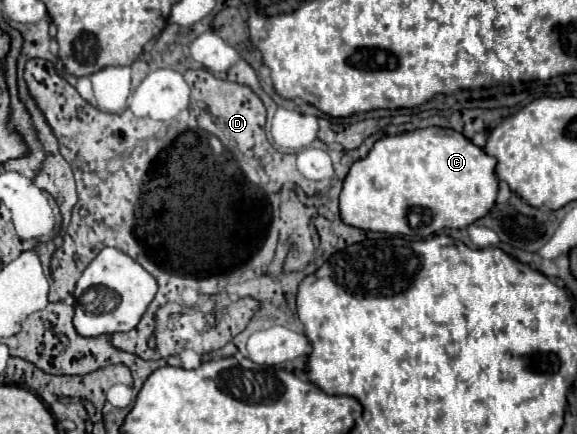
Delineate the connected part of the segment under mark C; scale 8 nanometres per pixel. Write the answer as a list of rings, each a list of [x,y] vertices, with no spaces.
[[[425,128],[425,130],[413,130],[413,132],[405,132],[405,134],[399,134],[399,136],[385,136],[381,140],[375,142],[373,150],[363,158],[363,160],[357,160],[347,178],[345,178],[345,184],[343,184],[343,192],[341,192],[341,218],[345,224],[351,224],[355,228],[361,228],[361,230],[373,230],[373,232],[387,232],[387,234],[407,234],[407,236],[417,236],[417,238],[427,238],[435,232],[439,232],[441,228],[453,228],[453,230],[461,230],[461,228],[467,228],[471,226],[473,222],[477,222],[479,218],[483,218],[485,214],[489,214],[489,210],[493,208],[495,200],[497,200],[497,192],[499,192],[499,180],[495,176],[495,166],[497,166],[497,160],[493,156],[489,156],[487,152],[483,152],[483,148],[475,146],[471,140],[467,140],[463,134],[459,134],[457,130],[449,130],[449,128]]]

